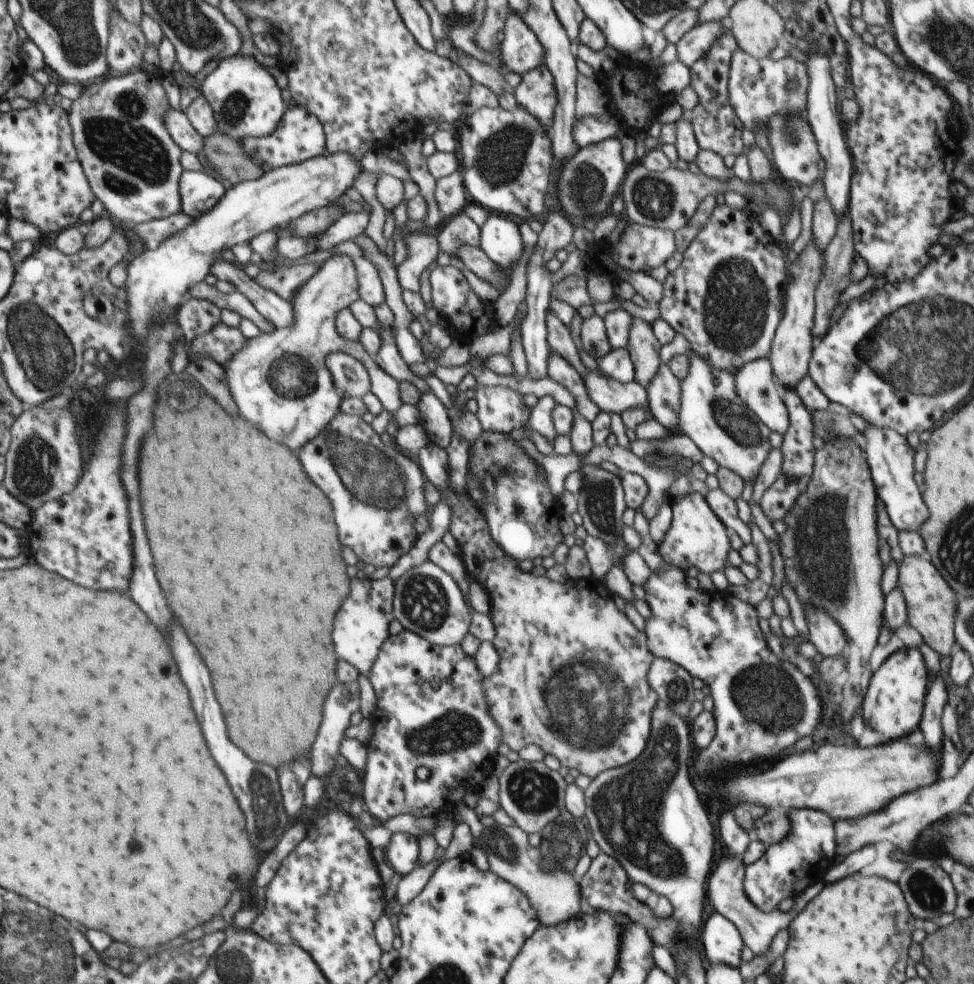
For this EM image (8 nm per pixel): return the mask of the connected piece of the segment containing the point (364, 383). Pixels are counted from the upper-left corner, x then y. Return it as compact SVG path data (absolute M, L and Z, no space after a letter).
M346 352L330 353L326 364L340 396L363 398L370 393L370 377L362 362Z

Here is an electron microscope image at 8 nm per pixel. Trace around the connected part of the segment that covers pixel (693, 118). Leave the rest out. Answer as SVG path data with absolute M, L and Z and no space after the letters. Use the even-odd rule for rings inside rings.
M728 23L725 27L727 28L725 34L712 45L702 59L698 59L690 67L690 86L697 93L700 102L688 113L699 148L715 152L721 157L729 154L738 155L745 150L742 144L742 129L745 126L730 104L727 89L730 61L733 52L738 50L739 44L734 35L730 33Z

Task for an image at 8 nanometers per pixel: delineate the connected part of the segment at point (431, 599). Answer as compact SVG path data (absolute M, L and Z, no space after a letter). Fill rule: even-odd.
M426 559L419 565L414 563L413 567L402 573L394 583L393 613L404 630L415 632L441 647L460 645L468 634L471 614L464 594L450 573Z

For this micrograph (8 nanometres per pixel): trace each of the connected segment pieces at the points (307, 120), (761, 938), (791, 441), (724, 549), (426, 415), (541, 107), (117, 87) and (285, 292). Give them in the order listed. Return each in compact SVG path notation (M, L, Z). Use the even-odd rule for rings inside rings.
M294 99L285 109L285 115L280 119L274 132L262 137L250 137L240 141L242 150L255 162L264 172L277 169L327 153L325 145L325 132L320 120L316 115L310 114L302 105Z
M728 854L722 857L708 878L706 891L712 908L733 922L740 931L745 946L752 950L754 955L759 955L768 950L774 935L778 934L780 929L788 928L792 919L797 915L798 909L792 908L788 913L783 913L780 910L766 912L757 909L757 906L751 903L744 888L746 867L742 856Z
M795 389L784 390L783 401L789 412L789 427L783 434L781 453L783 454L782 475L792 479L806 478L806 484L813 474L815 465L815 454L818 451L818 443L815 438L815 426L812 413L806 408L800 397L795 393Z
M690 493L672 502L673 520L664 541L658 544L659 553L666 565L680 569L686 574L688 568L696 568L704 574L724 571L728 566L730 539L725 524L714 514L707 500L700 493Z
M432 390L429 394L421 393L416 405L420 412L420 424L429 436L430 443L446 448L453 434L447 408Z
M542 64L525 72L521 79L521 84L512 88L519 106L537 118L546 130L550 129L558 104L553 72L550 72L546 64Z
M138 69L90 82L83 87L80 98L72 101L70 124L78 156L95 195L98 195L98 200L105 206L104 213L117 227L130 229L131 226L181 212L180 180L184 170L180 157L183 149L165 127L165 112L168 110L166 93L159 74L150 74Z
M310 263L289 266L288 272L281 269L273 272L261 270L253 280L265 290L278 294L290 303L300 287L304 286L318 269L319 266Z

